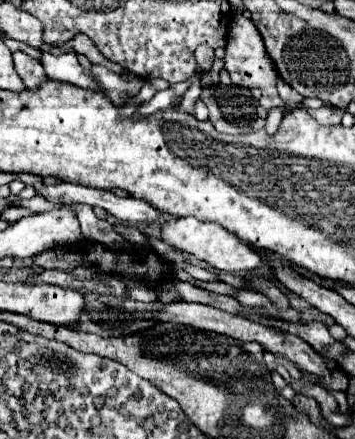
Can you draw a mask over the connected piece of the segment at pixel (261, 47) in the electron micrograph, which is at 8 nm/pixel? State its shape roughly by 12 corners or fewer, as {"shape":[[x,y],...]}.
{"shape":[[235,17],[225,69],[239,87],[259,89],[265,111],[281,109],[275,65],[257,27]]}

